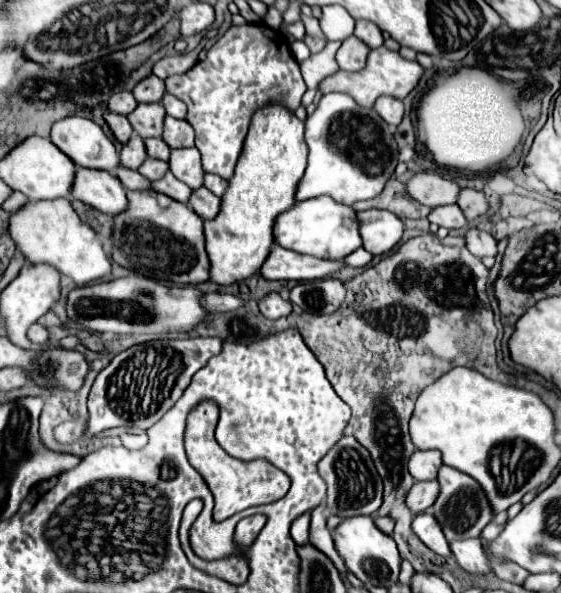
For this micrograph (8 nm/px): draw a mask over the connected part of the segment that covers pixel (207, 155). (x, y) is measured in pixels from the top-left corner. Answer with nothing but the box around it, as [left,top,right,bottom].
[165,24,307,180]

